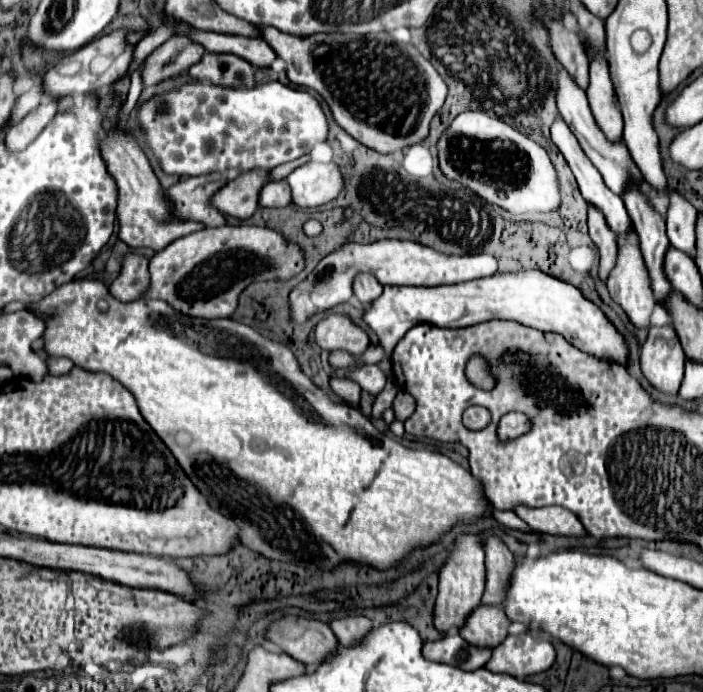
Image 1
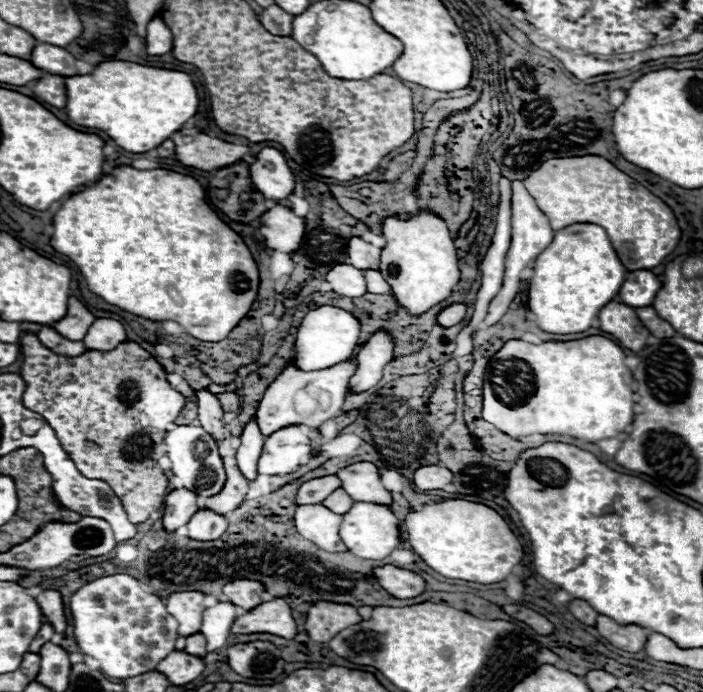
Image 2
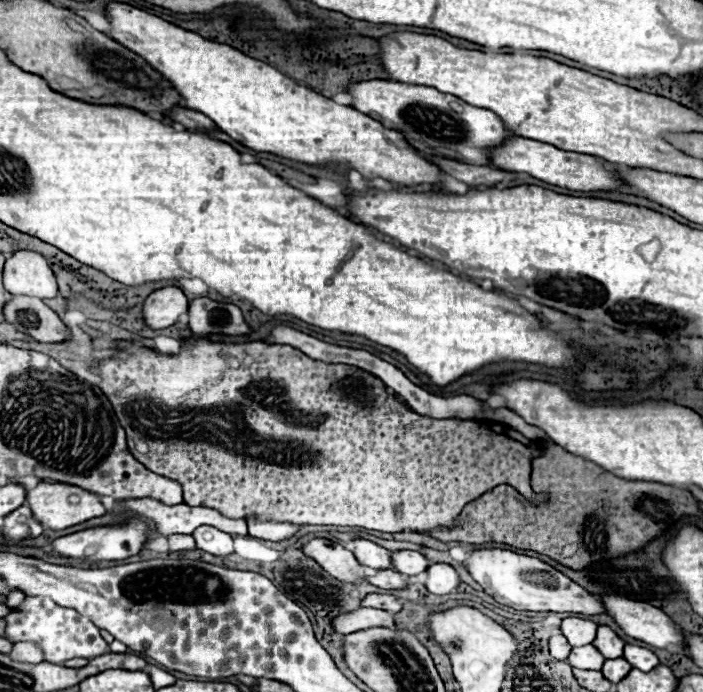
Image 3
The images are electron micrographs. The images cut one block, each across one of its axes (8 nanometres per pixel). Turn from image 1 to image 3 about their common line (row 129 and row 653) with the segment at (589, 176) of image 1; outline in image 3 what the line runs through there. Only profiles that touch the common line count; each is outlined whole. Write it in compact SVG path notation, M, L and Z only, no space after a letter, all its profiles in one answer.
M562 634L552 636L550 642L548 642L548 646L550 646L550 654L554 658L558 658L558 660L566 660L568 654L570 654L570 650L572 650L572 646L566 642L566 638Z

